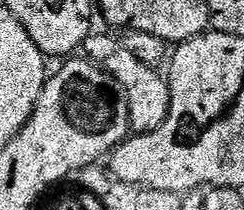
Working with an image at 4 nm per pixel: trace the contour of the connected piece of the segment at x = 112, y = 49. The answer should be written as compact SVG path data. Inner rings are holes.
M96 32L93 36L91 33L85 35L82 52L92 63L110 73L116 81L117 89L122 93L122 99L128 109L128 123L133 129L144 132L155 128L164 119L169 102L167 79L161 73L159 76L153 65L134 58L134 54L126 50L123 39L115 40L104 32Z

